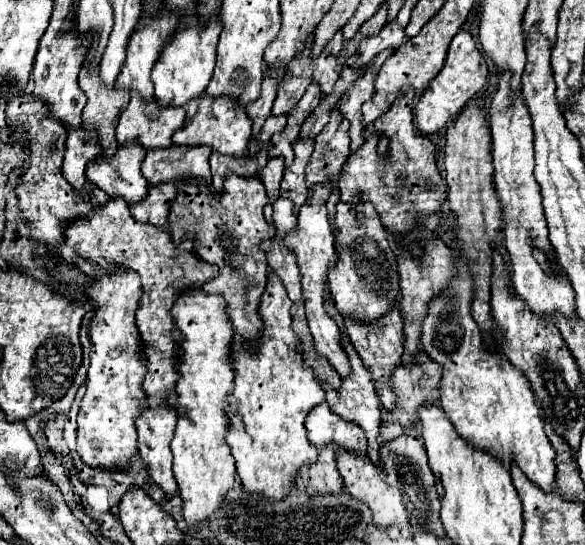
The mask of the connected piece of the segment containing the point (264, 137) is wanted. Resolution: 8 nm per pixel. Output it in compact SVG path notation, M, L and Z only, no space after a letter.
M270 115L270 117L266 119L260 135L258 135L258 143L260 143L260 145L262 145L262 143L268 143L270 137L272 137L272 133L282 131L284 127L286 127L286 115Z

